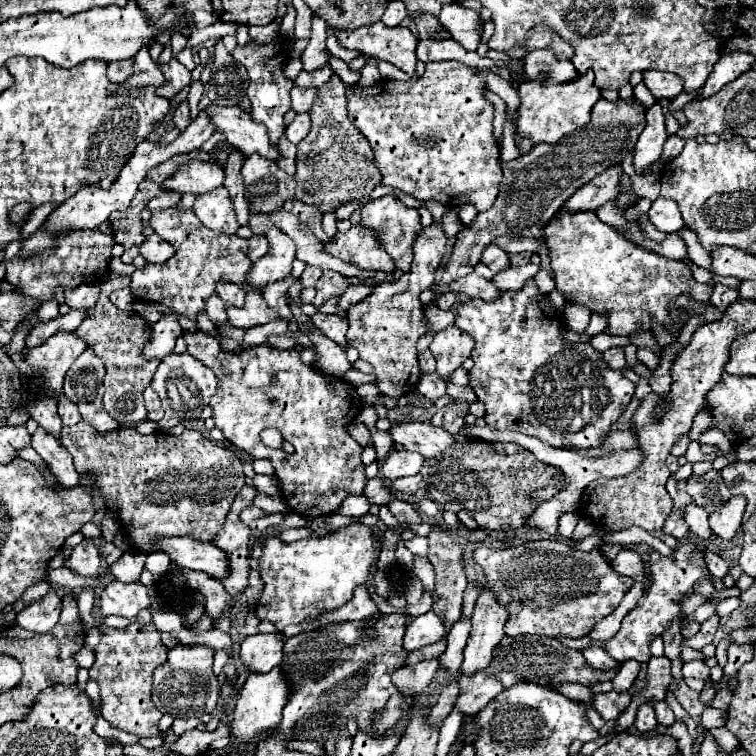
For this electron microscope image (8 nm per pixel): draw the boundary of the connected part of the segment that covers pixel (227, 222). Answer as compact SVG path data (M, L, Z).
M218 188L214 192L198 196L194 202L194 212L200 218L200 222L210 230L234 234L240 228L226 188Z

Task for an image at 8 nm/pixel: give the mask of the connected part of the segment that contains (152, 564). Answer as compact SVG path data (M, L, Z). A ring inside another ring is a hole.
M152 552L148 554L148 560L146 560L146 570L150 570L154 574L154 578L160 578L168 572L168 566L170 566L170 558L162 552Z

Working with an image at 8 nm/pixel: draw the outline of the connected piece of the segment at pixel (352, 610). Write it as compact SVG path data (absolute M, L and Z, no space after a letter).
M358 588L358 592L354 592L354 596L348 604L317 619L316 628L324 628L332 622L360 622L372 614L378 614L378 606L372 602L366 588Z

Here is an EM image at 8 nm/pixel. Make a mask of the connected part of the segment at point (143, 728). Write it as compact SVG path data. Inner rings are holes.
M132 622L124 630L114 630L114 628L102 626L100 634L102 634L102 640L96 646L96 662L94 662L94 666L88 672L90 672L90 678L94 682L98 682L98 686L100 686L100 700L102 700L100 708L102 708L104 720L108 720L112 728L124 730L124 732L130 732L130 734L136 734L136 736L160 734L160 730L158 730L160 710L154 706L154 702L150 698L152 672L154 672L156 666L166 662L166 654L168 654L168 648L160 640L160 632L156 630L156 626L152 622L148 622L148 624Z

